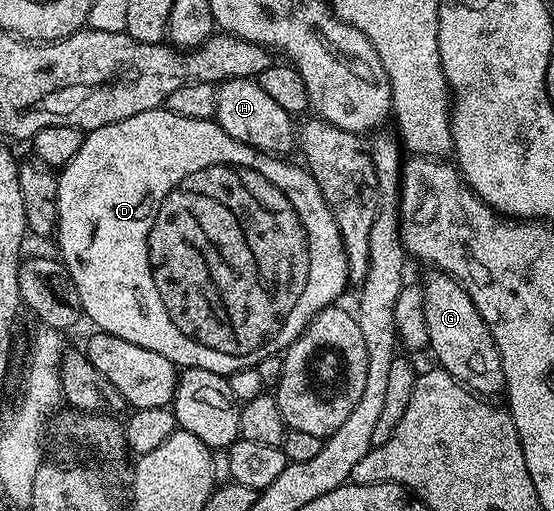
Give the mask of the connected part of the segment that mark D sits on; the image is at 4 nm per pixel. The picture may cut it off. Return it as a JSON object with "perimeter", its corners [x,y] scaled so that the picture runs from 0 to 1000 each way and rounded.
{"perimeter":[[[287,213],[283,217],[262,217],[260,221],[245,221],[245,229],[231,229],[215,241],[202,245],[188,245],[181,252],[161,258],[150,270],[144,292],[137,299],[137,307],[130,307],[130,315],[110,329],[105,342],[105,440],[101,446],[101,462],[105,460],[105,491],[108,513],[119,524],[121,534],[130,542],[130,550],[137,558],[137,573],[148,591],[148,607],[153,622],[164,624],[175,646],[193,648],[209,659],[224,659],[224,667],[238,667],[245,675],[253,675],[260,683],[274,683],[274,691],[289,691],[289,699],[303,699],[303,706],[310,706],[323,720],[359,718],[361,722],[375,722],[392,734],[406,734],[413,738],[421,726],[431,726],[442,718],[464,718],[469,706],[477,706],[477,699],[486,695],[500,695],[514,689],[516,681],[552,646],[560,634],[587,601],[601,601],[612,591],[610,585],[617,577],[617,568],[628,562],[632,536],[625,524],[625,497],[621,495],[621,479],[614,464],[614,452],[606,440],[606,432],[599,425],[599,417],[592,409],[592,401],[585,393],[585,386],[578,378],[578,370],[570,362],[570,354],[560,344],[551,325],[531,319],[516,319],[514,309],[484,303],[478,295],[464,295],[460,288],[440,284],[433,276],[426,276],[419,268],[412,268],[412,260],[404,260],[404,252],[394,247],[386,233],[341,233],[339,229],[325,229],[318,221]]]}

